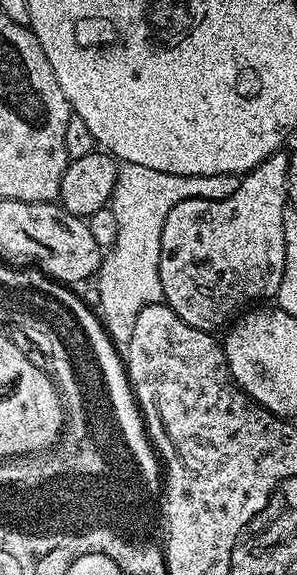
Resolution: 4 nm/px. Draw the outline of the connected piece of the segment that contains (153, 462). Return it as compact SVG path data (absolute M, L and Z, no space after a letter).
M38 272L30 275L30 280L43 290L50 290L55 294L56 298L63 299L78 314L79 321L84 328L87 335L91 351L99 355L99 361L103 365L103 370L106 370L107 382L110 383L111 400L114 401L115 410L118 410L118 416L122 421L122 427L125 428L127 442L130 442L131 450L134 450L135 456L139 458L139 462L143 462L143 466L151 466L151 470L157 469L161 466L160 459L155 453L155 448L151 444L150 438L147 437L147 426L143 422L143 414L139 410L139 403L135 401L135 391L131 388L131 382L127 379L127 367L125 365L125 358L114 343L111 342L110 336L107 334L105 328L99 323L98 316L95 315L94 309L91 306L87 307L77 295L74 294L70 285L62 282L57 282L53 278L48 278L47 275Z

